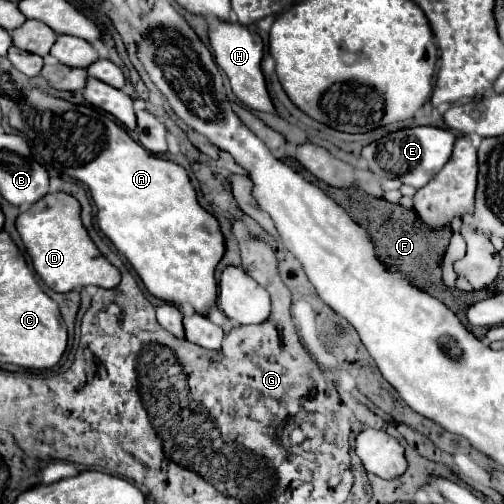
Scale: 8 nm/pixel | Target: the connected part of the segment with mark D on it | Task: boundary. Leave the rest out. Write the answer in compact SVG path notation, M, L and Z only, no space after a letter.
M48 193L28 211L16 219L18 233L32 257L34 271L56 293L68 293L78 287L96 285L102 289L114 289L120 283L120 271L100 255L98 247L90 239L86 227L80 221L80 203L68 193Z

